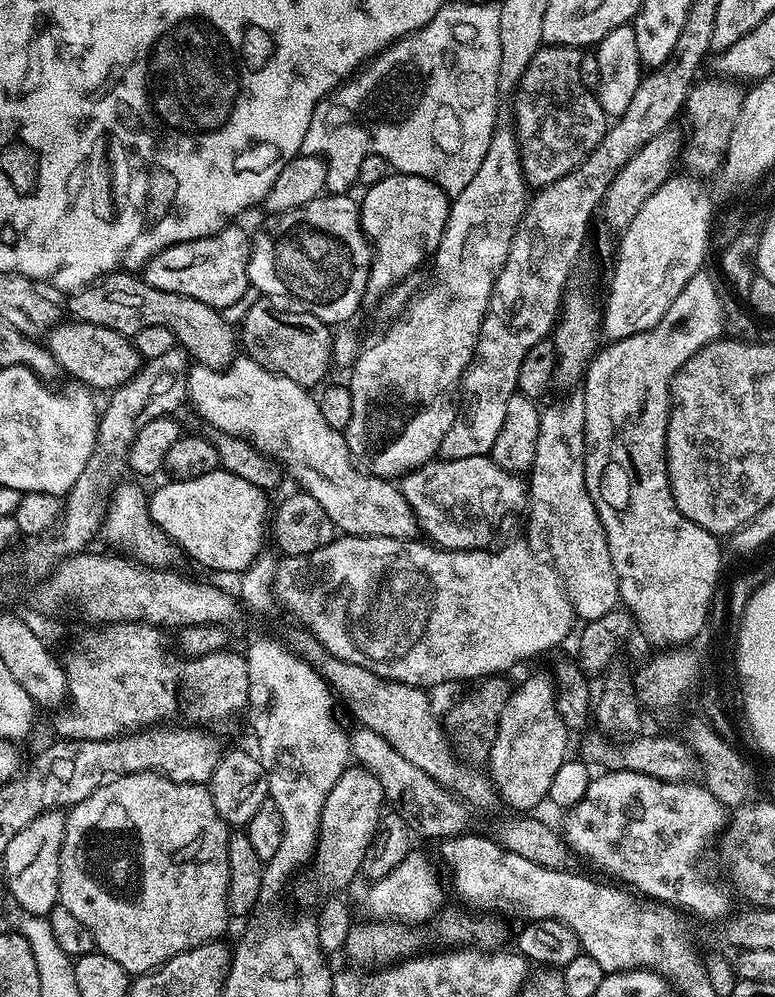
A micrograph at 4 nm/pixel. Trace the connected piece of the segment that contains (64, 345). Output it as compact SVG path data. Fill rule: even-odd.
M69 319L67 323L60 322L47 329L46 347L49 354L56 359L57 365L63 370L65 368L76 379L73 381L92 390L114 390L125 384L140 368L142 358L129 337L114 330L106 330L106 326L94 326L81 320Z

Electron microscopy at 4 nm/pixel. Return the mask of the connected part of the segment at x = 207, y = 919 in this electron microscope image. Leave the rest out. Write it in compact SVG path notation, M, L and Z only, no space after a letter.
M129 772L124 778L114 778L106 786L94 790L90 798L69 809L65 815L62 850L60 851L60 899L58 901L74 918L89 927L94 934L97 951L100 951L114 962L118 962L129 975L143 975L155 971L170 958L191 948L209 943L213 938L220 938L228 928L230 913L228 911L228 837L229 829L216 812L212 796L202 784L179 784L170 782L157 772Z

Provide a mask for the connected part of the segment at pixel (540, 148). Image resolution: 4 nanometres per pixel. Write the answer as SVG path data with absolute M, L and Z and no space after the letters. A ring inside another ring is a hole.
M542 46L530 60L526 74L520 80L520 87L514 98L514 123L520 139L520 165L529 185L553 184L558 178L570 174L589 156L594 146L602 142L610 127L610 117L602 110L597 93L582 82L581 55L581 49L578 48Z

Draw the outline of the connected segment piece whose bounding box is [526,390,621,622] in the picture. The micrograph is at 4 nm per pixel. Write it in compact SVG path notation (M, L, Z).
M576 390L573 396L556 400L541 411L537 448L530 469L532 485L528 488L532 495L528 516L532 521L528 524L526 536L529 541L541 540L548 547L547 555L564 581L573 613L587 622L602 618L602 614L610 614L610 610L621 603L621 598L620 575L614 570L600 515L584 485L585 426L583 391Z

